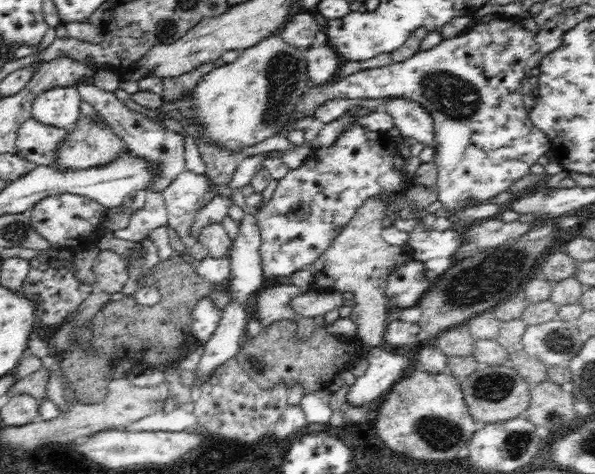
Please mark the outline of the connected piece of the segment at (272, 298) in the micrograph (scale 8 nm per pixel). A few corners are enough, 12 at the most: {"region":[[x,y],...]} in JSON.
{"region":[[294,285],[263,288],[251,310],[265,326],[282,319],[297,321],[289,299]]}

